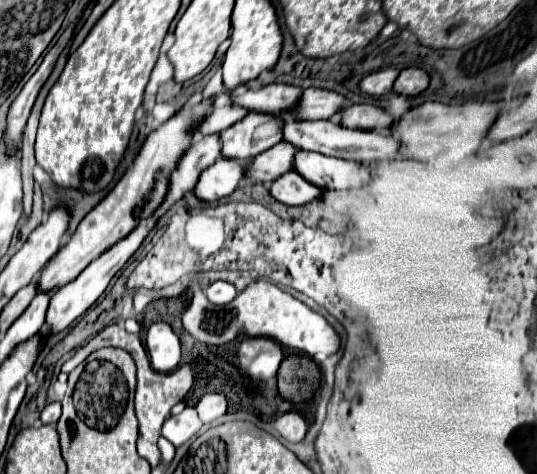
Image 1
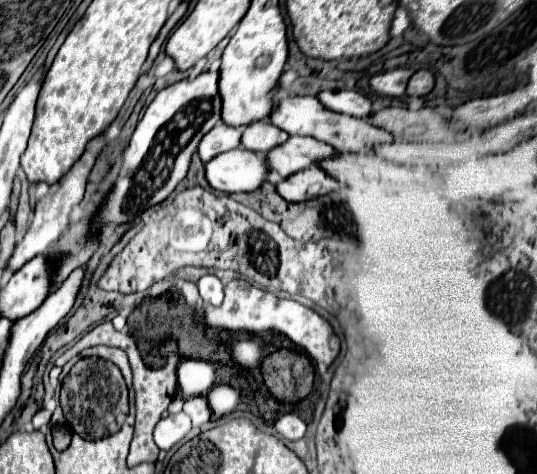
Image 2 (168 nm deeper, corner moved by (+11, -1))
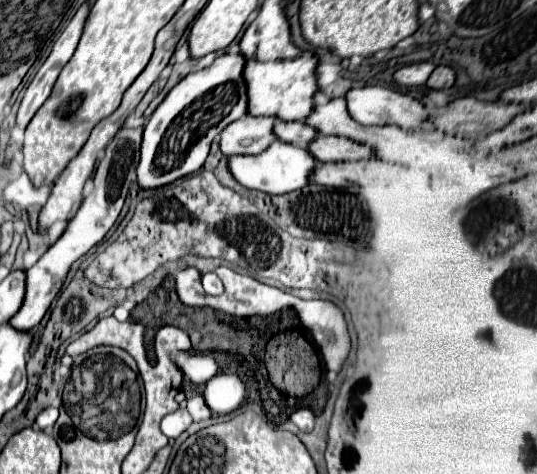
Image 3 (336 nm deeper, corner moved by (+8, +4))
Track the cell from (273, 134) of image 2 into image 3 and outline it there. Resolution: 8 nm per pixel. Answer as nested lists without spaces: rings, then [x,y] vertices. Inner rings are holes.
[[[279,121],[275,125],[275,137],[285,141],[285,143],[291,143],[291,145],[297,145],[297,147],[307,147],[307,143],[315,137],[315,129],[305,125],[303,121]]]

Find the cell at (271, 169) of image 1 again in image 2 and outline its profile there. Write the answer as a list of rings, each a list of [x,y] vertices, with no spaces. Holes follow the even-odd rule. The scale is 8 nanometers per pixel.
[[[290,136],[288,142],[280,144],[280,148],[274,148],[266,156],[268,164],[272,164],[272,172],[278,172],[282,178],[288,178],[304,168],[310,168],[312,164],[334,158],[336,154],[336,148],[316,138]]]

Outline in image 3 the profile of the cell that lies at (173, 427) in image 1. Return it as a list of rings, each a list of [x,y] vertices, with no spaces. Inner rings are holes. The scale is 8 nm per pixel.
[[[181,405],[177,411],[173,411],[173,413],[169,413],[169,415],[163,417],[161,431],[163,431],[165,437],[177,439],[189,425],[191,425],[191,415],[185,409],[185,405]]]

